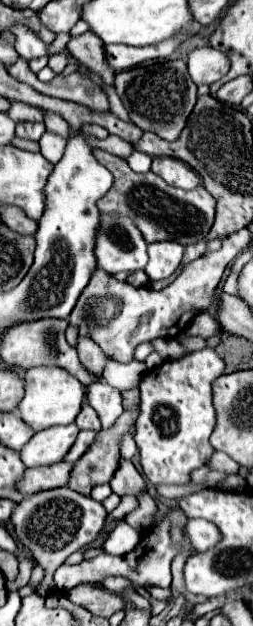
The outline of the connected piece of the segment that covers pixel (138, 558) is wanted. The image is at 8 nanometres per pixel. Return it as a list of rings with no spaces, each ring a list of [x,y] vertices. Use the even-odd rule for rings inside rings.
[[[176,505],[176,507],[170,507],[164,517],[160,521],[156,521],[152,527],[148,527],[148,531],[142,531],[142,537],[140,537],[140,543],[136,545],[136,549],[132,553],[126,553],[124,556],[112,556],[108,554],[100,554],[88,561],[82,561],[78,565],[68,565],[68,563],[62,563],[56,573],[54,573],[54,581],[56,581],[56,589],[60,591],[70,591],[78,585],[102,585],[102,581],[106,577],[126,577],[130,579],[136,587],[170,587],[172,583],[172,575],[170,575],[170,565],[174,561],[174,557],[184,549],[188,551],[190,555],[194,555],[194,547],[190,545],[188,537],[186,537],[186,527],[188,523],[188,517],[182,513],[182,509]],[[178,527],[182,531],[182,543],[174,543],[172,539],[172,529]]]

